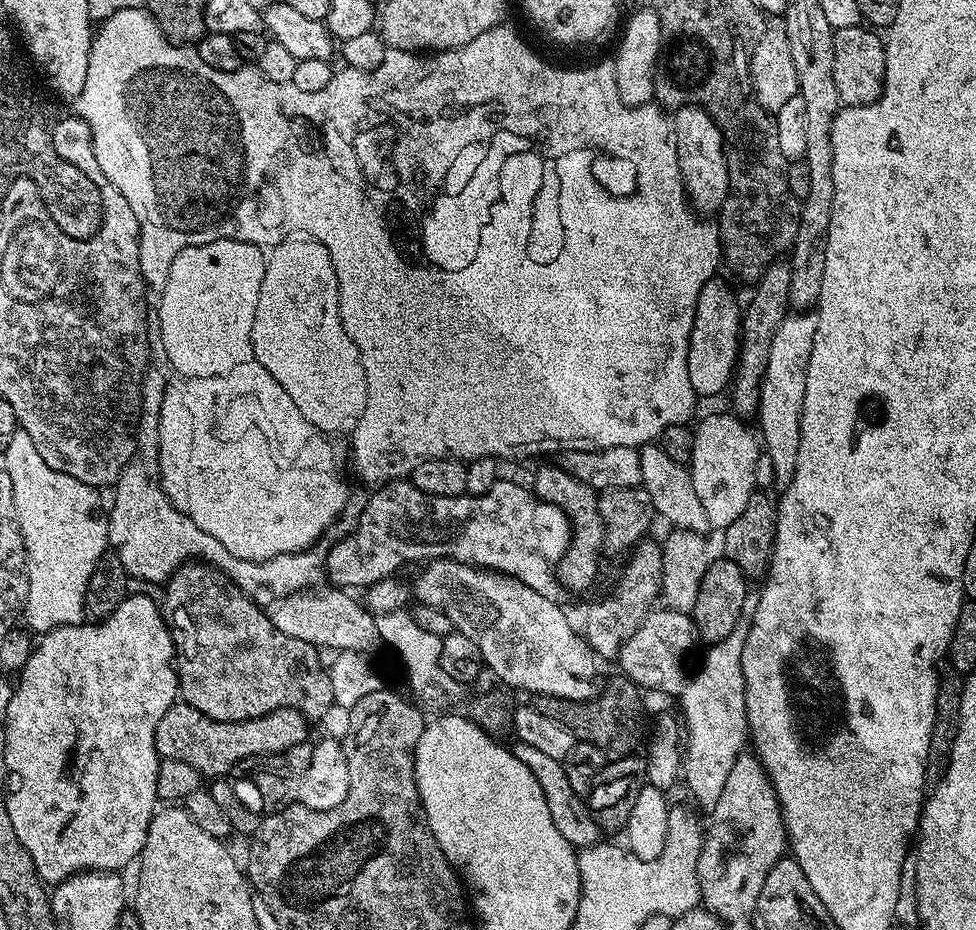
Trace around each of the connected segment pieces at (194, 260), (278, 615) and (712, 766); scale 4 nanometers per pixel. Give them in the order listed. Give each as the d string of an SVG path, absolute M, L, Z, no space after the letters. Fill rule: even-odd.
M220 239L216 242L181 247L169 261L168 280L158 296L158 317L156 323L162 334L163 349L166 350L167 364L175 364L180 372L192 372L192 376L212 376L218 364L210 364L214 360L220 362L222 354L214 354L214 346L220 348L220 320L250 320L250 310L244 308L254 304L254 298L261 294L261 282L267 266L263 249L252 242Z
M316 586L311 590L295 592L286 598L277 600L271 605L270 615L274 626L282 630L282 634L290 634L290 638L302 638L302 642L310 642L318 650L336 648L337 653L367 653L378 640L377 617L355 595L335 586Z
M749 594L734 630L730 630L730 634L726 634L722 642L707 649L704 665L693 676L691 673L686 687L681 690L678 697L681 712L679 715L686 729L682 780L683 783L688 783L688 792L696 799L697 809L710 810L718 802L722 786L726 786L726 777L730 775L736 759L745 751L746 741L749 739L742 678L742 650L746 634L752 625L756 602L757 597Z

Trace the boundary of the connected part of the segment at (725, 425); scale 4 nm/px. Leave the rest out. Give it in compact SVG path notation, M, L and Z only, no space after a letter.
M725 412L710 417L705 424L695 425L694 449L688 463L694 491L702 502L703 510L706 510L711 527L716 530L730 526L730 522L742 514L752 493L757 491L760 452L762 456L761 441L746 428L747 423Z

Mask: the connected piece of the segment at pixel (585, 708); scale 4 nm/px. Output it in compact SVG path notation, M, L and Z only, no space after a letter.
M627 678L619 679L610 681L608 685L605 683L592 700L563 700L553 696L538 696L535 697L534 706L542 714L562 722L562 726L575 734L577 741L598 746L598 750L602 750L605 757L630 756L641 747L642 737L646 732L644 704L640 701L641 689Z

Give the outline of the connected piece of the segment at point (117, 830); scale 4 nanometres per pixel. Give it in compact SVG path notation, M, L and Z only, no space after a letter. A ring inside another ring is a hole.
M129 594L114 611L101 619L97 628L75 628L60 632L57 638L50 638L47 647L42 646L39 650L34 653L32 661L26 664L24 685L18 686L18 690L10 696L8 708L4 711L7 727L2 732L2 758L8 771L6 791L9 796L6 797L6 803L14 830L30 854L41 880L45 885L55 886L81 872L121 870L131 860L133 863L144 848L148 827L158 808L156 783L162 758L156 752L156 731L158 722L162 722L162 714L174 703L174 645L161 605L157 601L155 604L148 596Z

